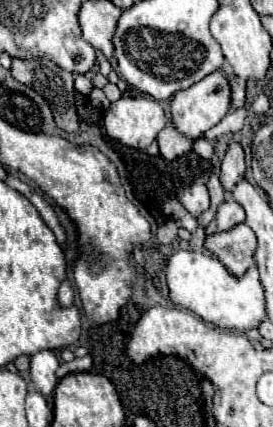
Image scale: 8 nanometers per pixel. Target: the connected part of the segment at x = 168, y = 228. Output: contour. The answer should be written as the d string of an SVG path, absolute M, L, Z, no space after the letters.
M168 220L169 222L165 222L160 225L154 238L157 238L157 242L160 245L168 245L170 244L174 238L178 237L178 229L179 227L173 220Z

